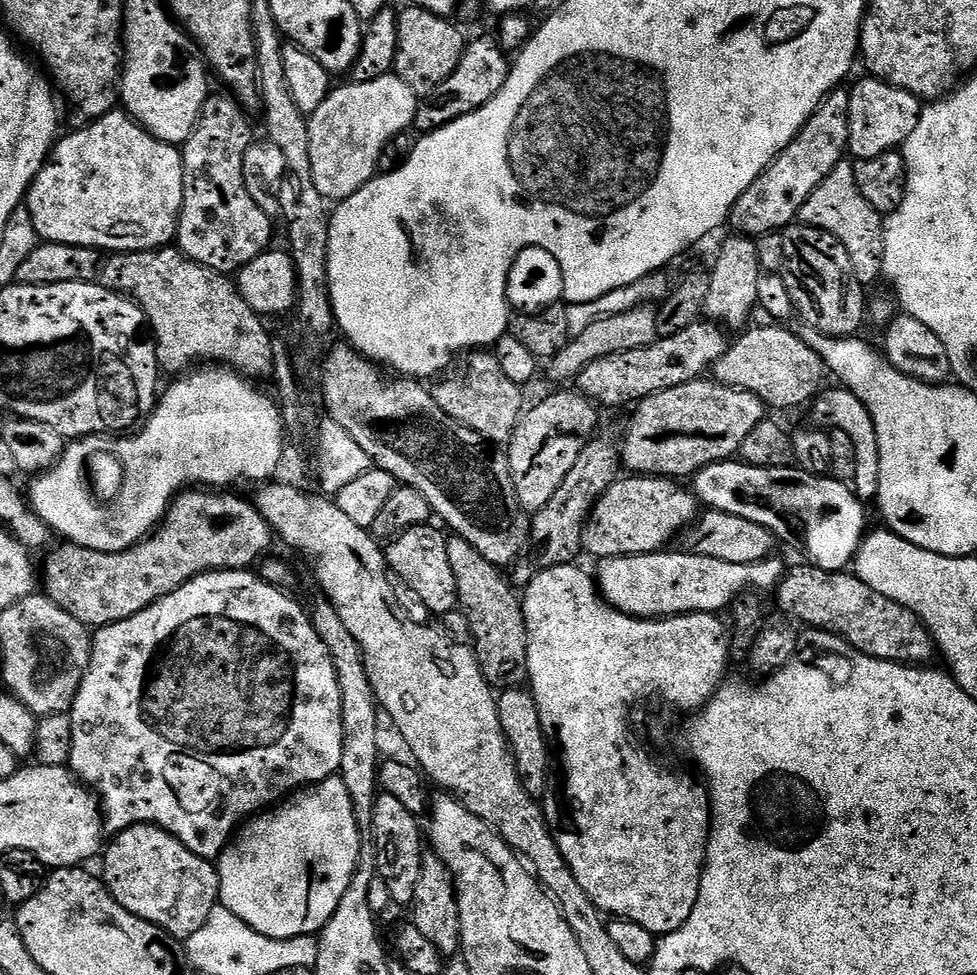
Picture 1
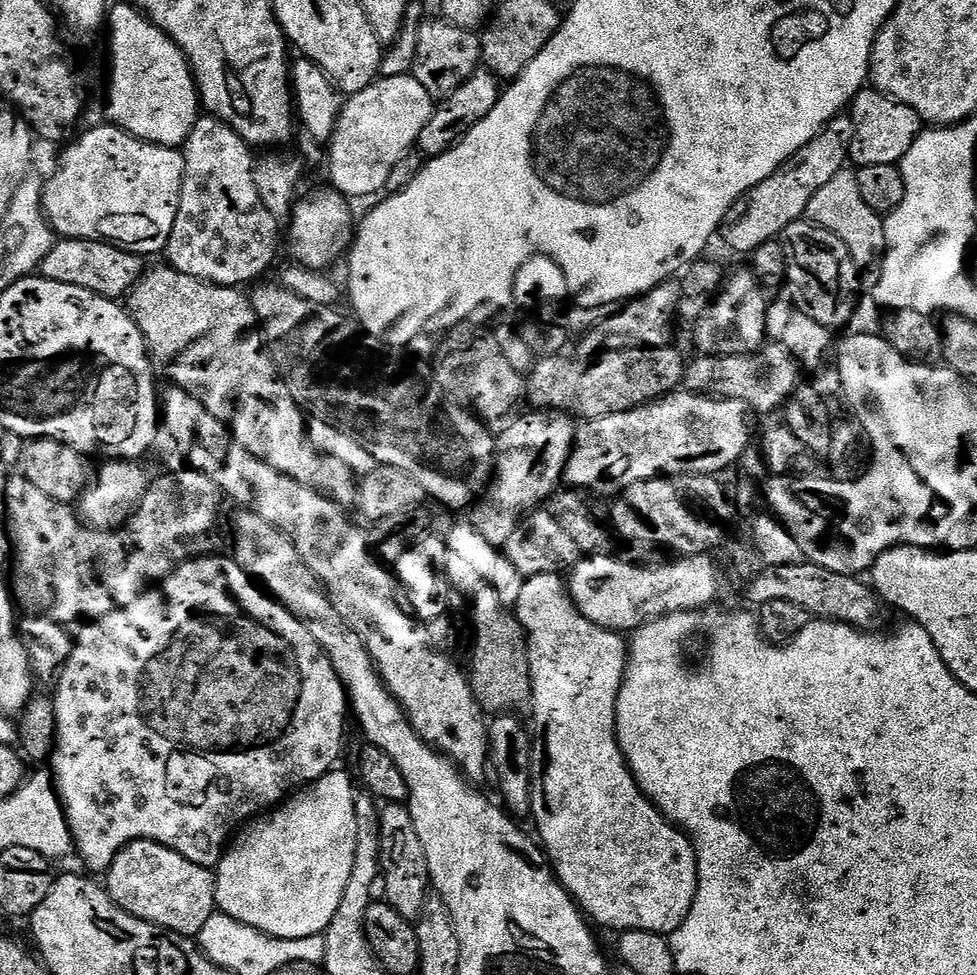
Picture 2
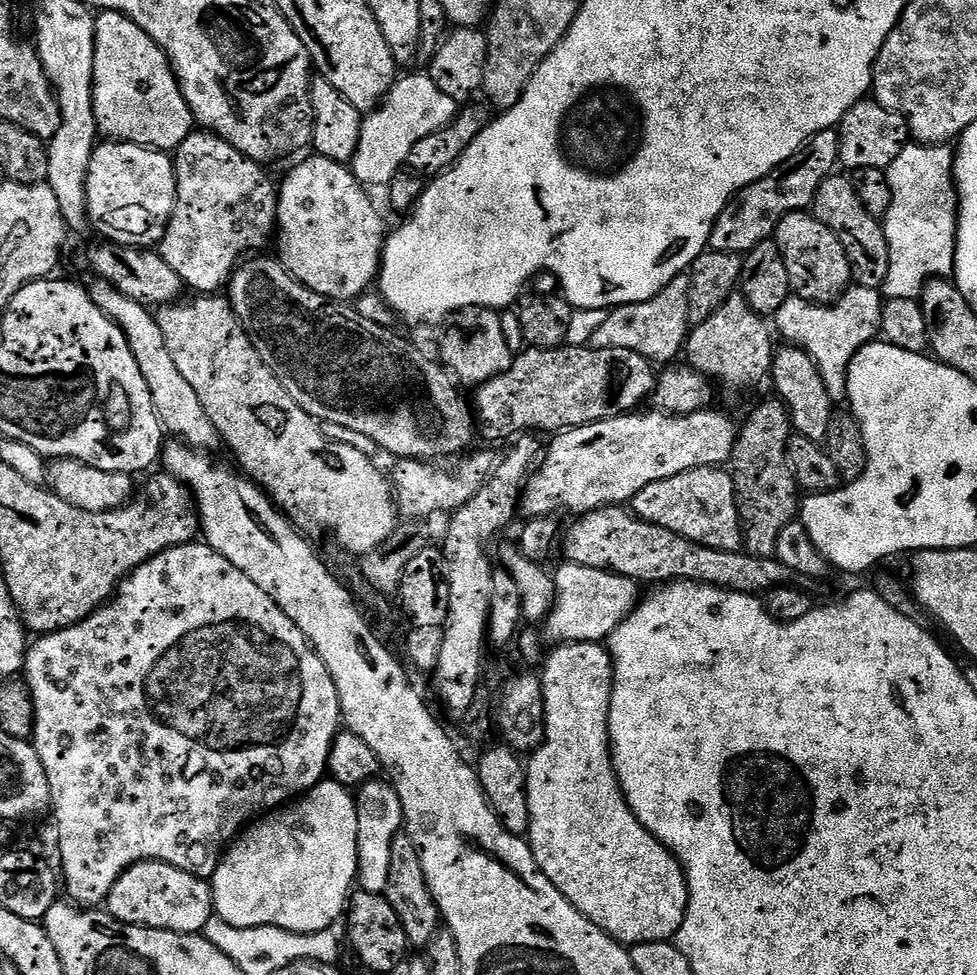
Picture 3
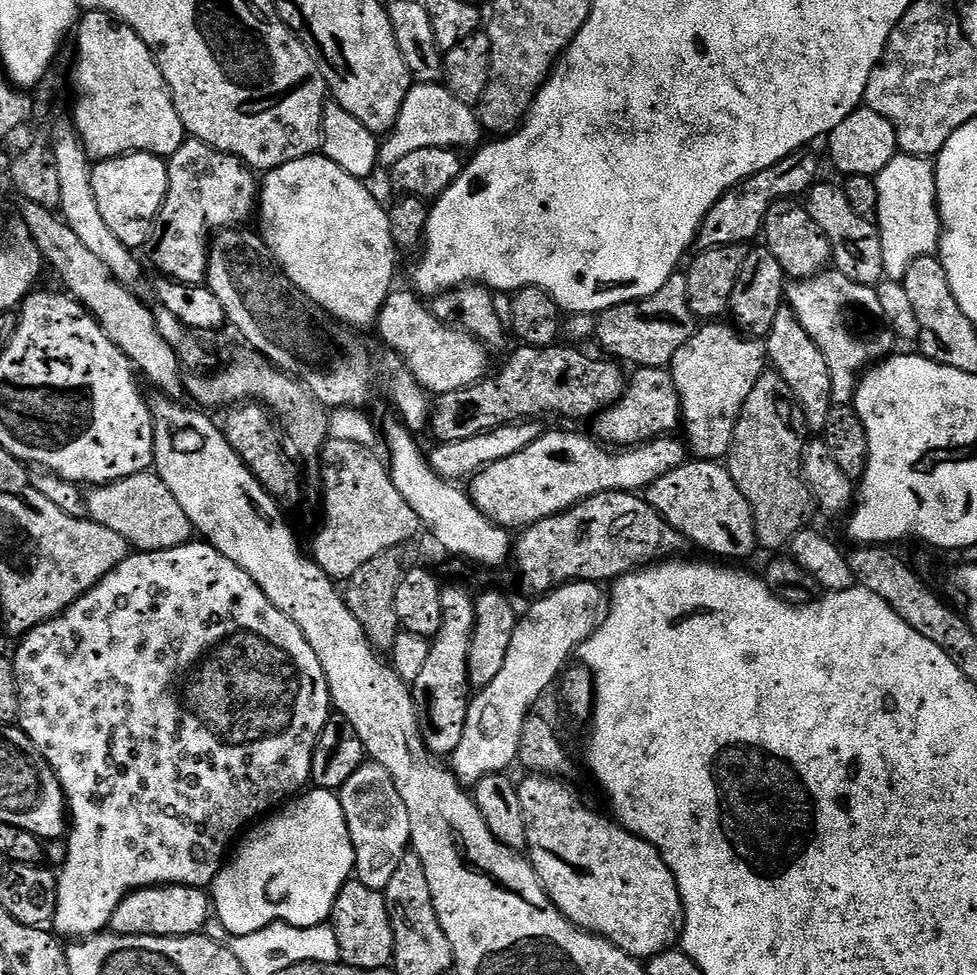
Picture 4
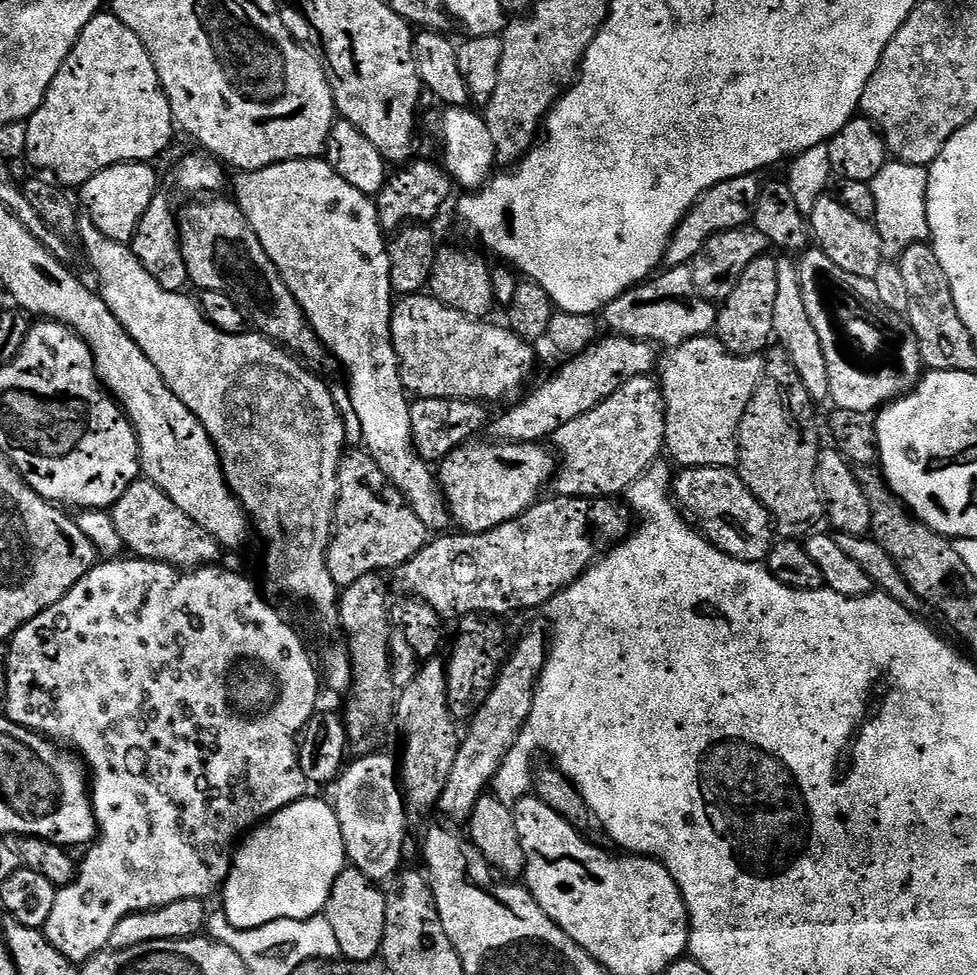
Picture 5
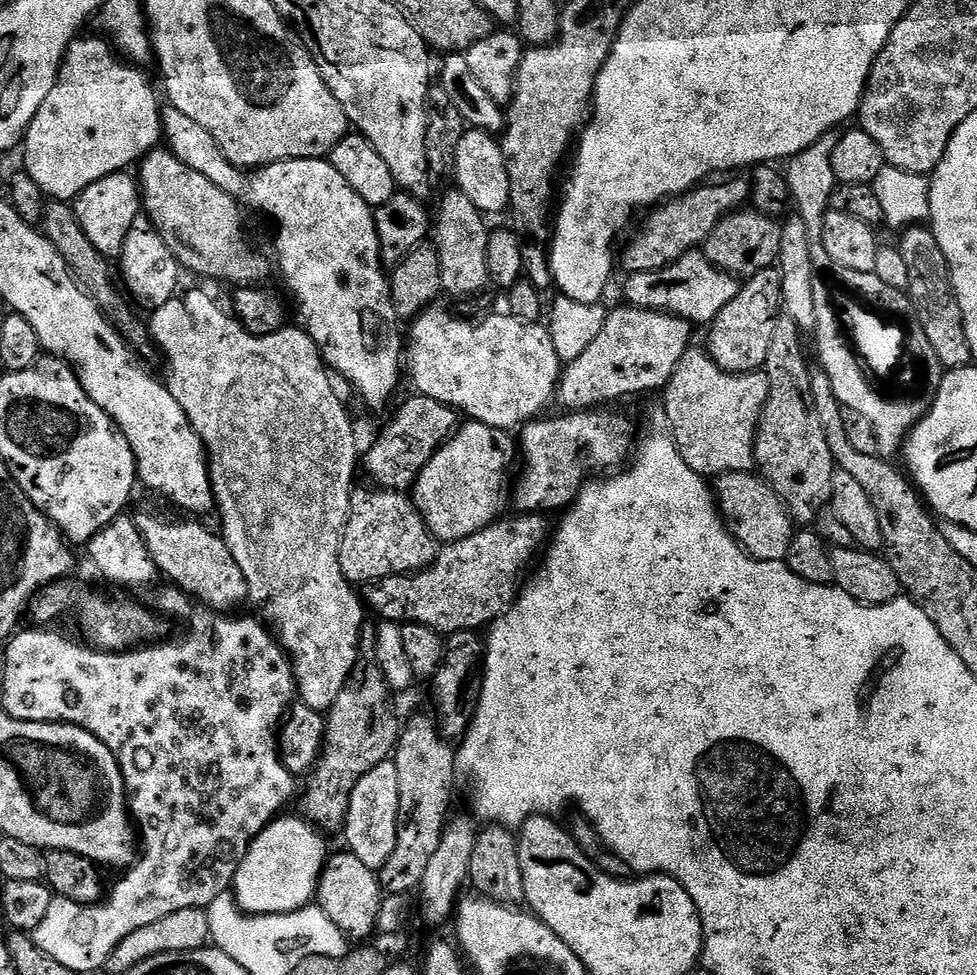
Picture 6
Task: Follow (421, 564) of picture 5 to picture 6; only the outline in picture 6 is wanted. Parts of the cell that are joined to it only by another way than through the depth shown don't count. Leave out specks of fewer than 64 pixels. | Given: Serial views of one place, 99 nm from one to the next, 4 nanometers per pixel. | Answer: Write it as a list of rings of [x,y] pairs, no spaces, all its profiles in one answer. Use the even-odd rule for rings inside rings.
[[[511,514],[497,519],[478,534],[470,538],[456,540],[453,544],[444,544],[437,551],[434,562],[420,572],[409,572],[406,576],[387,576],[367,580],[362,586],[362,600],[367,611],[372,612],[384,622],[401,624],[421,624],[441,634],[454,632],[475,632],[484,630],[507,612],[516,603],[522,588],[520,575],[528,568],[528,563],[545,547],[550,536],[549,517],[544,514]]]

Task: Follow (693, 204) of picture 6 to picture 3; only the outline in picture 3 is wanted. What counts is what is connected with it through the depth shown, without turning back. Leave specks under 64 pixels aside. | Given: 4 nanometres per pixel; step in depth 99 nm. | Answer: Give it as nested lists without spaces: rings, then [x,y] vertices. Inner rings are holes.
[[[827,128],[802,145],[789,160],[782,162],[770,174],[758,178],[750,186],[733,196],[732,201],[718,214],[714,230],[708,239],[708,248],[726,254],[746,254],[758,242],[771,240],[776,235],[778,222],[791,212],[811,209],[818,194],[818,186],[837,171],[840,164],[840,134],[836,128]]]

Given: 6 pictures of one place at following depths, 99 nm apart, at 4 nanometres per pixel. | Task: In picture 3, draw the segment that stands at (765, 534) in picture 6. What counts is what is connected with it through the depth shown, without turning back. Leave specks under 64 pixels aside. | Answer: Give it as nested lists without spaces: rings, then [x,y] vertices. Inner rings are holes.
[[[723,467],[691,468],[682,474],[674,474],[674,478],[650,482],[646,490],[638,490],[630,508],[638,518],[690,538],[695,544],[727,552],[738,552],[744,547],[734,482],[730,472]]]

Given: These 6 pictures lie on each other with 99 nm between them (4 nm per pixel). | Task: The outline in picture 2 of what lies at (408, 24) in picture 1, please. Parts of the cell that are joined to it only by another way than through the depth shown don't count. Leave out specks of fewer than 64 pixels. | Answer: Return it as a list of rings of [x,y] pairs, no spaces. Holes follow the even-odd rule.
[[[425,19],[414,39],[412,75],[433,98],[449,96],[481,67],[480,38],[475,31],[460,29],[450,21]]]

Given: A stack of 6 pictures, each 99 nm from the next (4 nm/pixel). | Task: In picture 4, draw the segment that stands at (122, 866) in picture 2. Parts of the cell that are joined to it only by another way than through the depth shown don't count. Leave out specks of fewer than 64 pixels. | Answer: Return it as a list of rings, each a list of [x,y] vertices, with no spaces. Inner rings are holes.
[[[166,884],[129,892],[118,910],[114,910],[110,928],[118,936],[195,936],[205,931],[209,920],[210,896],[205,889]]]

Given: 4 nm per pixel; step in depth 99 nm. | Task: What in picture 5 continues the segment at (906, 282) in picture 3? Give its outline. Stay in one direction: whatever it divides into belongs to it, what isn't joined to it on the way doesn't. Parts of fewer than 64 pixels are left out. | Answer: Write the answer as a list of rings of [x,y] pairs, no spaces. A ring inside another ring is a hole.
[[[885,164],[876,177],[870,181],[876,203],[875,225],[884,243],[884,259],[899,261],[906,249],[923,244],[930,236],[930,176],[919,164]]]

